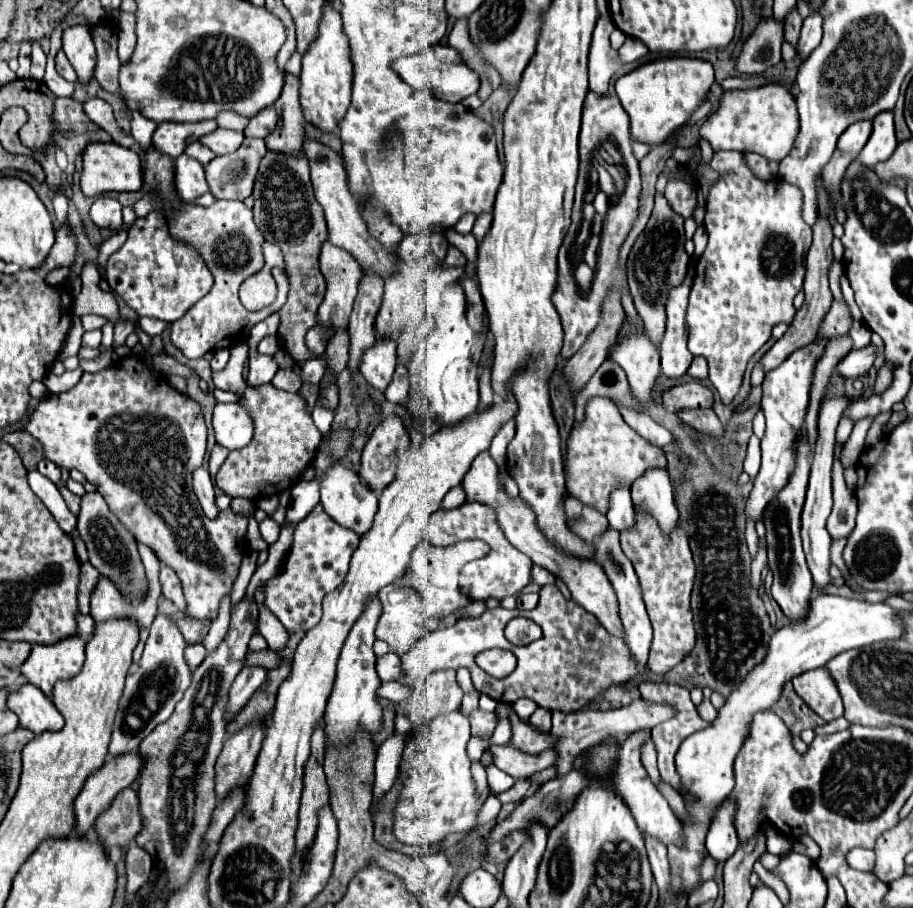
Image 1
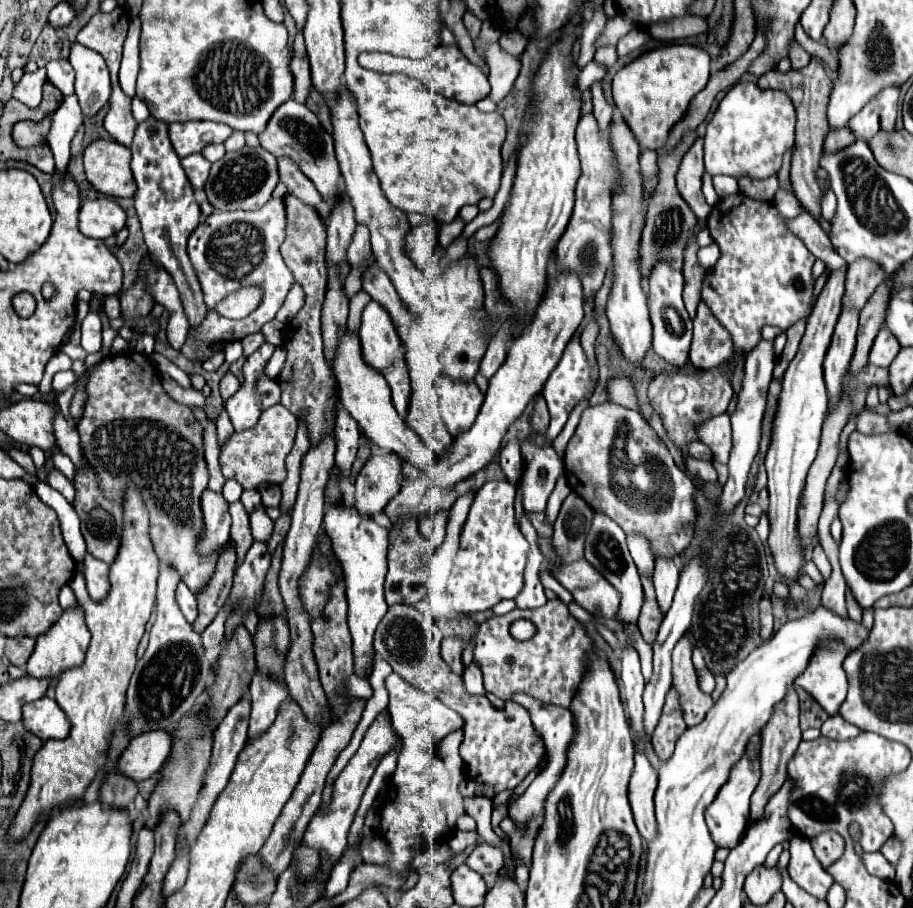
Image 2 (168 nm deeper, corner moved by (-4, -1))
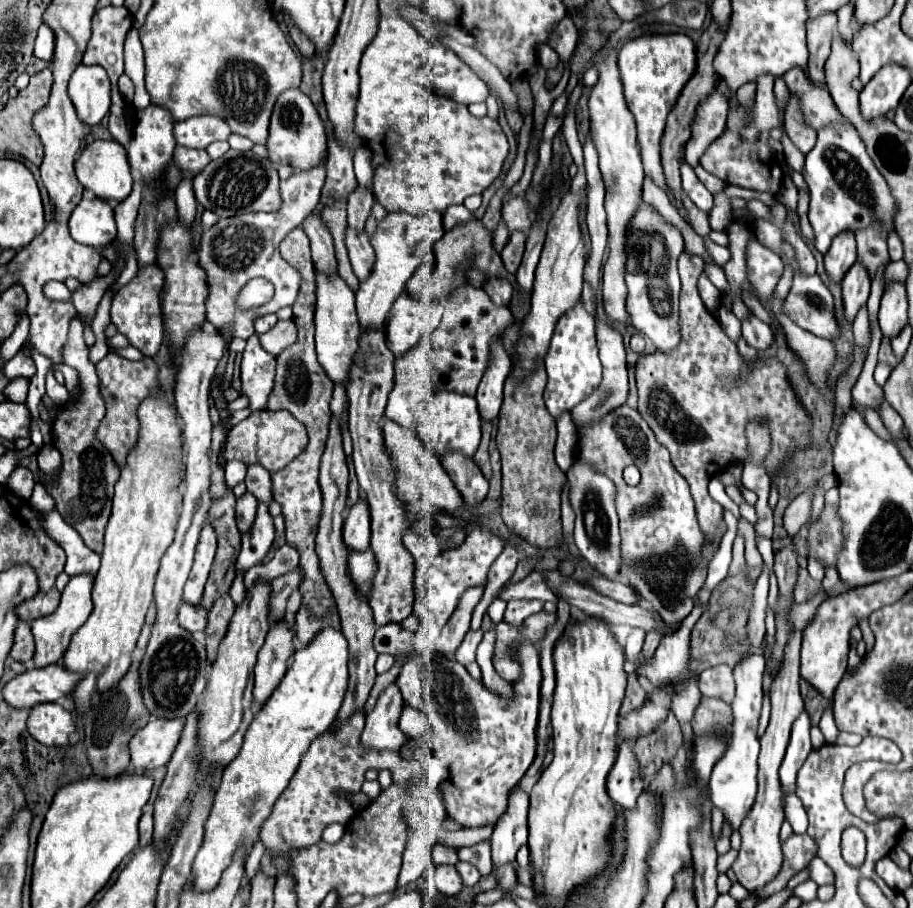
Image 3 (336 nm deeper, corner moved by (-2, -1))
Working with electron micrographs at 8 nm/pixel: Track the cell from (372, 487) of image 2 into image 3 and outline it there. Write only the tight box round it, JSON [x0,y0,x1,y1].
[343,499,371,547]

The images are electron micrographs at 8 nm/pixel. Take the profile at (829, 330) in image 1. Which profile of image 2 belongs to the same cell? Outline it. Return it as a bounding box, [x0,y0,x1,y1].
[843,259,883,311]

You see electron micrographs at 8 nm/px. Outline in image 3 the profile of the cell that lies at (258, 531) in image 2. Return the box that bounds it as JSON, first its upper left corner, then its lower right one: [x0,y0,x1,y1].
[235,493,257,533]

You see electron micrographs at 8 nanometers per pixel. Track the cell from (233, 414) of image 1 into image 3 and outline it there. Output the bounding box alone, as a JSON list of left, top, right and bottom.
[241,335,275,411]

